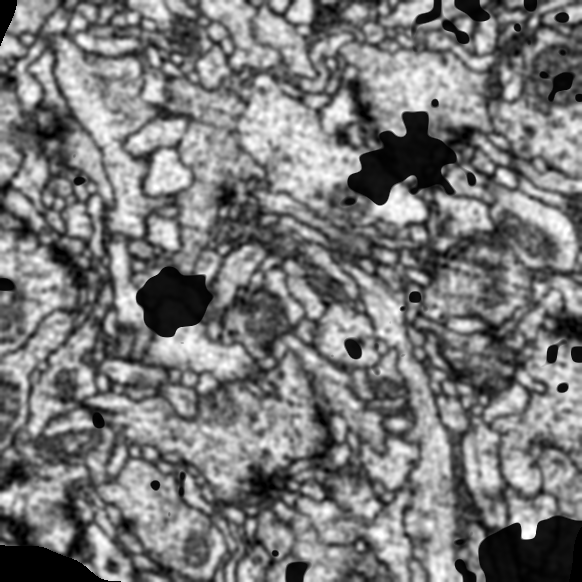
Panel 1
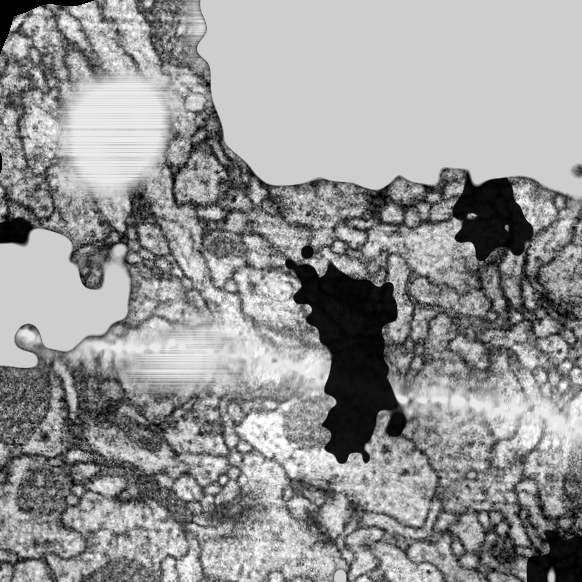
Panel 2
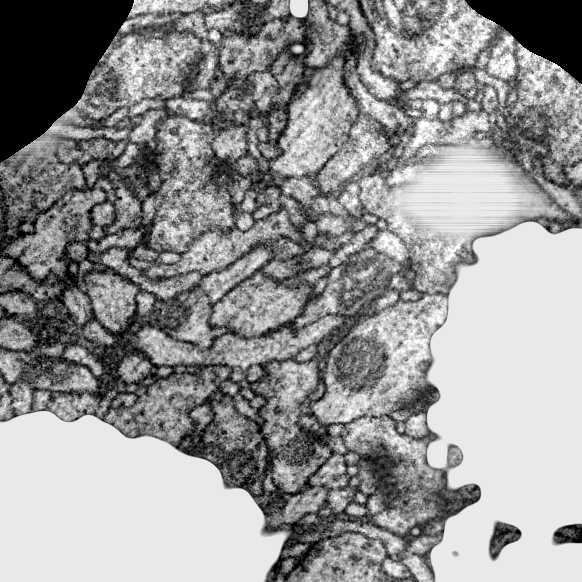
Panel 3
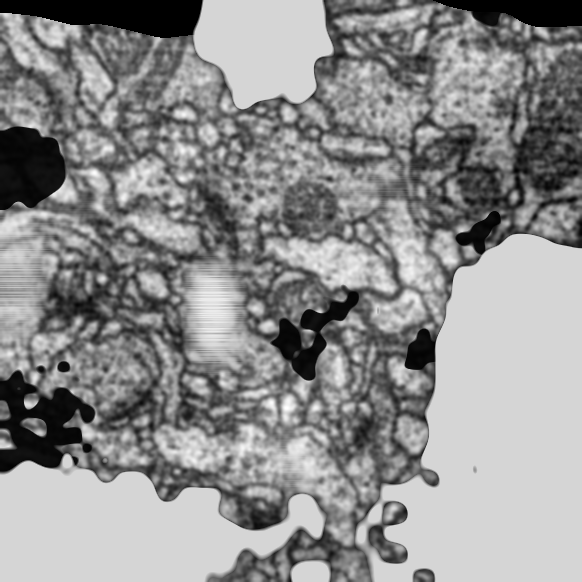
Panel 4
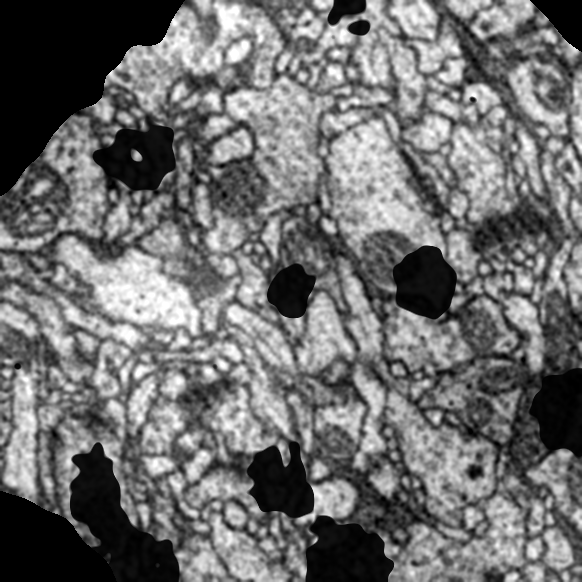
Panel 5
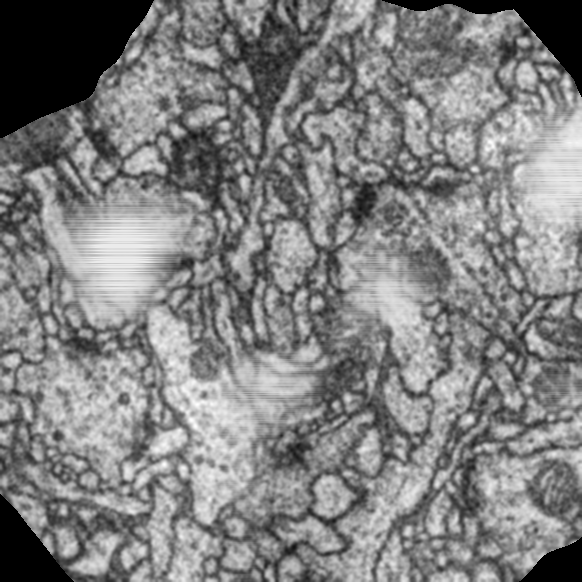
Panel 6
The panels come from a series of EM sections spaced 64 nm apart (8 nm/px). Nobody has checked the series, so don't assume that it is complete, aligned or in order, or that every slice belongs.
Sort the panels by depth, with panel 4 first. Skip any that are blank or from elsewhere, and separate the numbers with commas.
4, 6, 1, 2, 3, 5

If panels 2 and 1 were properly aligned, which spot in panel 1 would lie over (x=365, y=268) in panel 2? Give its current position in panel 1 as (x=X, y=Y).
(x=244, y=336)

